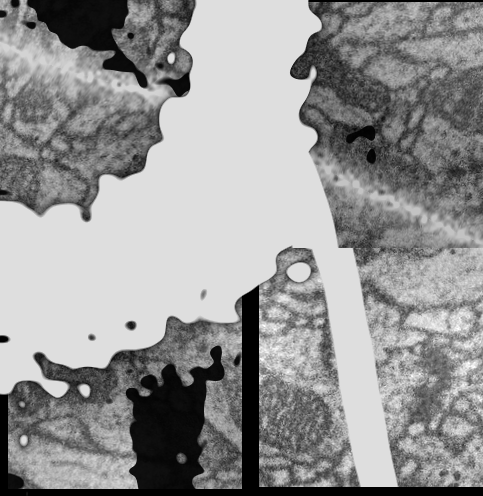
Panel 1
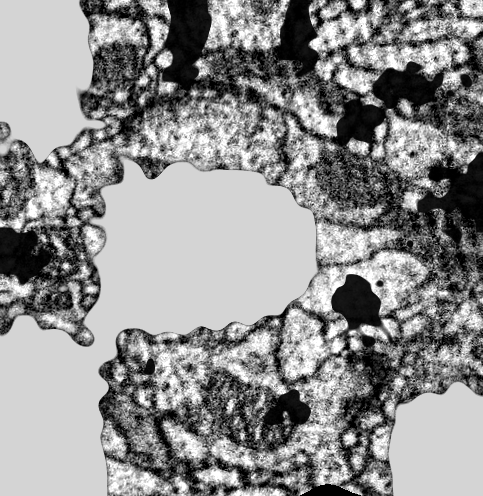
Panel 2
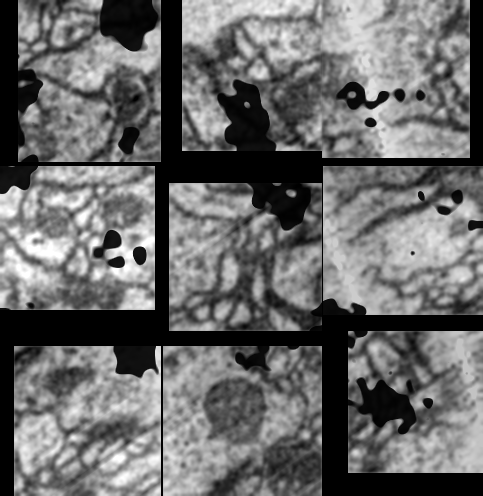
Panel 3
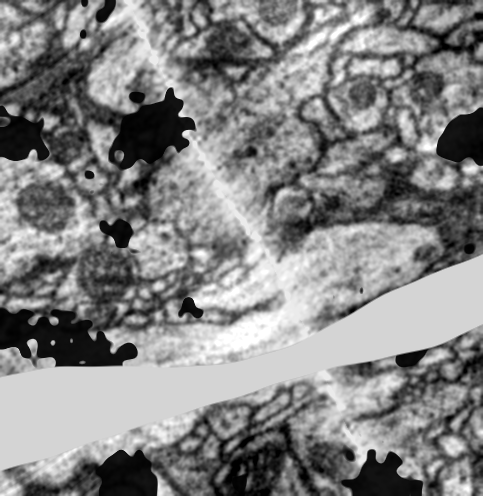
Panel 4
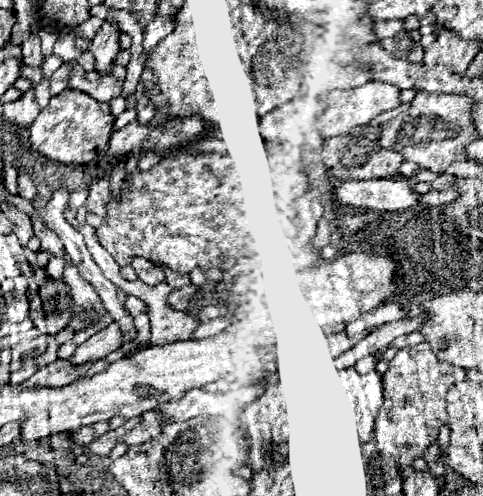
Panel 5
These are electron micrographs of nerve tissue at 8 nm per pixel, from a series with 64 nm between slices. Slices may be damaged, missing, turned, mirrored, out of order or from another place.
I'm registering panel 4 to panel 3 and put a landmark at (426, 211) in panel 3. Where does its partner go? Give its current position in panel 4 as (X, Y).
(396, 234)

